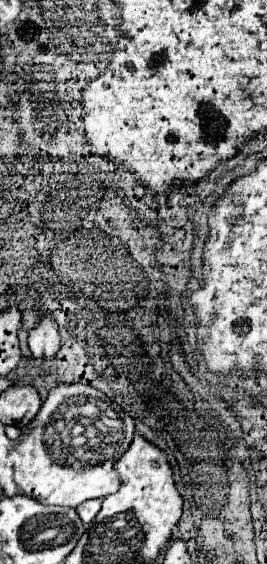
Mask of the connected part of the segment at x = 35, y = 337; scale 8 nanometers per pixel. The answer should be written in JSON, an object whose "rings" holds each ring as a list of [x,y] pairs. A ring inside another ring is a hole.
{"rings":[[[43,317],[39,325],[29,333],[29,349],[35,359],[53,361],[55,353],[59,351],[59,331],[57,323],[51,317]]]}

